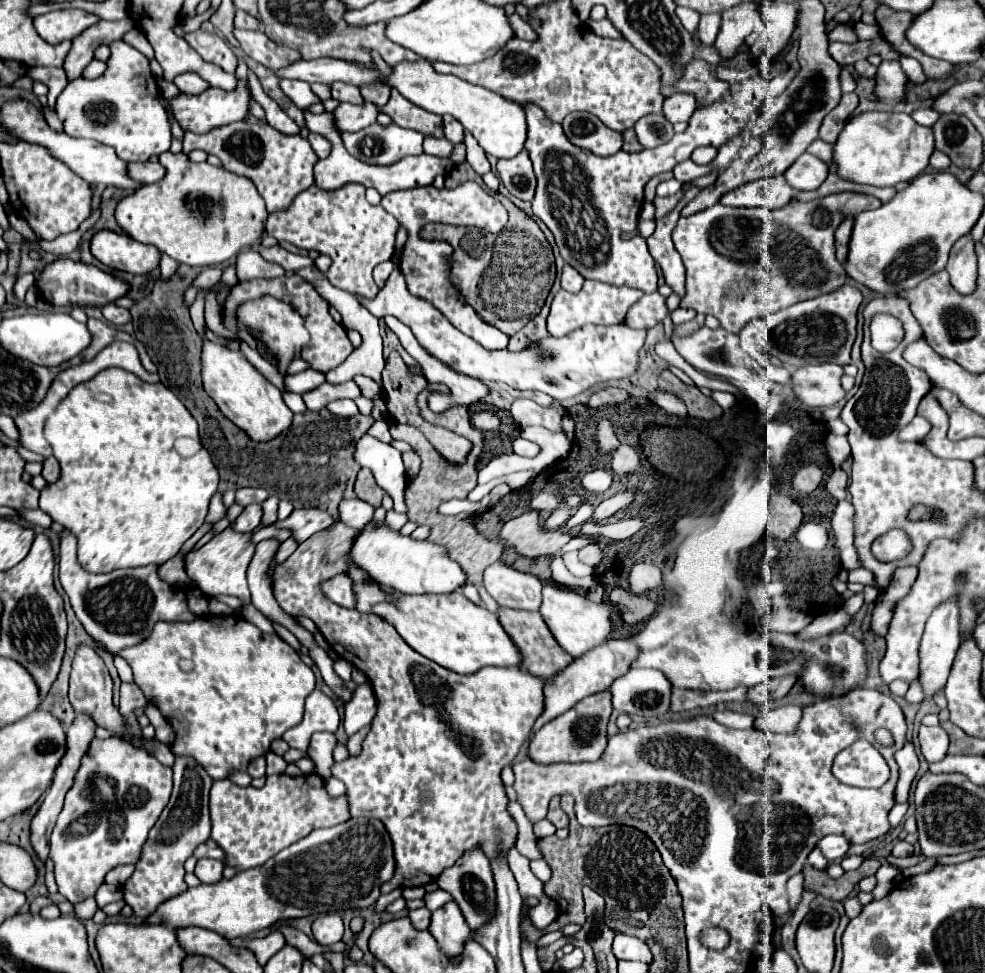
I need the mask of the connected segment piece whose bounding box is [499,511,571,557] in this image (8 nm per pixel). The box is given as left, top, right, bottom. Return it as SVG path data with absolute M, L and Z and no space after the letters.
M527 511L521 517L507 521L501 527L499 537L523 557L553 555L571 539L569 533L543 531L537 511Z

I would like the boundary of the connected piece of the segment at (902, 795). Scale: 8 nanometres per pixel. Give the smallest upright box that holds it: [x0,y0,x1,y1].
[895,743,919,803]

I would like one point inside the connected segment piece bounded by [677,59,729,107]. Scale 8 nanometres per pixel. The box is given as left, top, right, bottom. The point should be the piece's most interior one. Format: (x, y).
(697, 79)

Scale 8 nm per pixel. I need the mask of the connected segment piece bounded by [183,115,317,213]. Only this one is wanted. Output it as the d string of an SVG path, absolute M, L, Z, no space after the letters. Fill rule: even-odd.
M249 115L243 121L215 127L203 135L197 135L193 131L183 133L185 153L193 149L203 149L205 153L217 155L227 171L249 177L255 183L261 197L265 199L267 213L285 211L303 189L309 189L315 183L313 167L317 163L317 155L313 153L309 141L299 133L283 135L277 129L271 129L271 125L267 125L265 119L255 119Z

